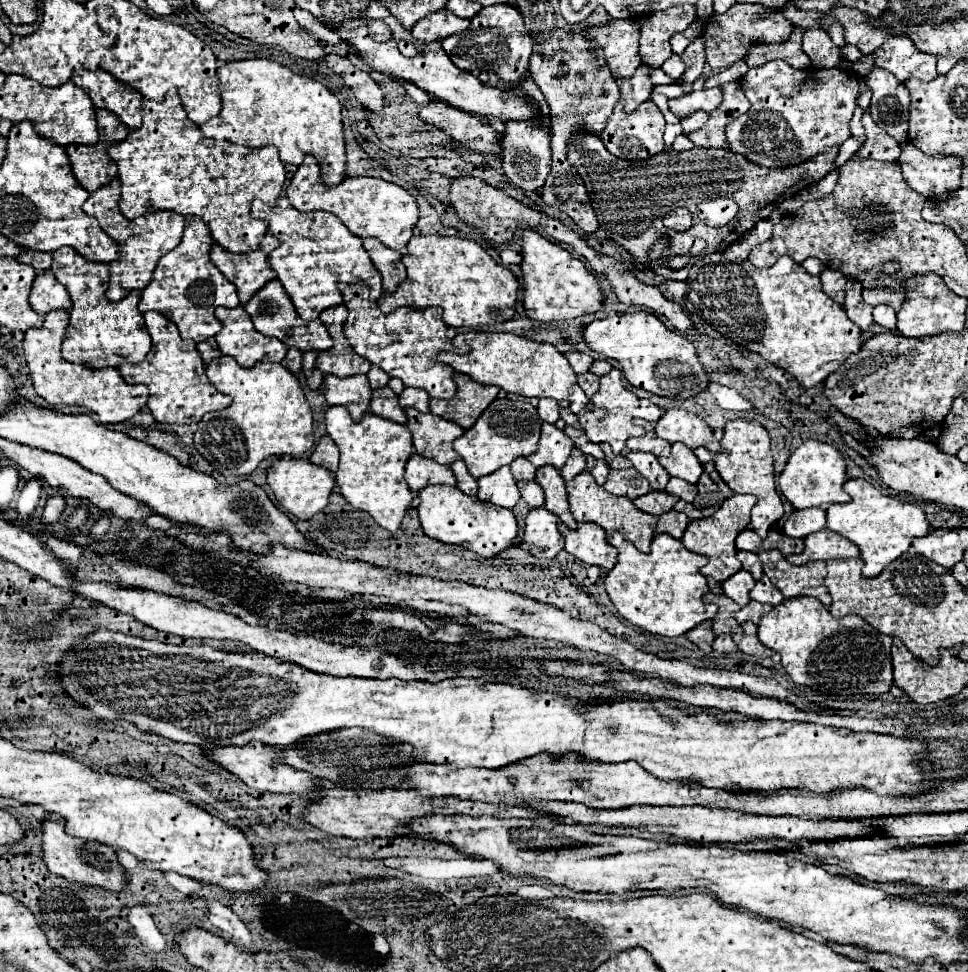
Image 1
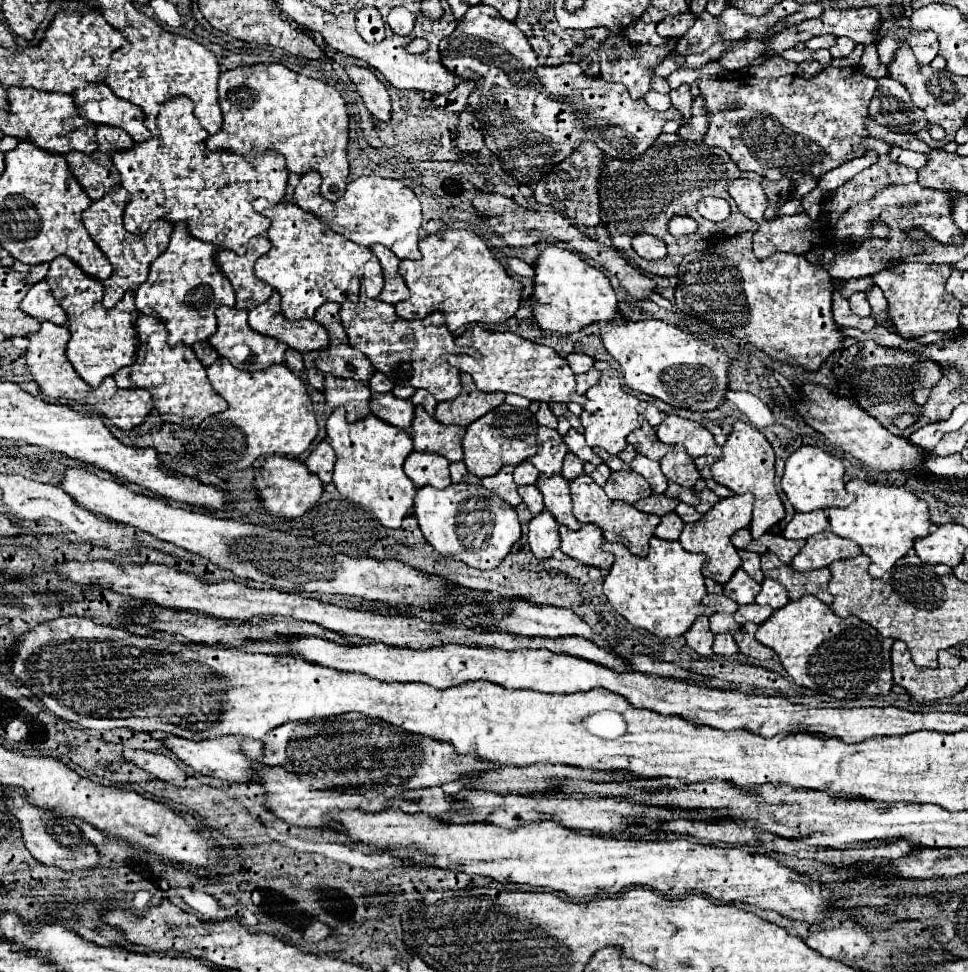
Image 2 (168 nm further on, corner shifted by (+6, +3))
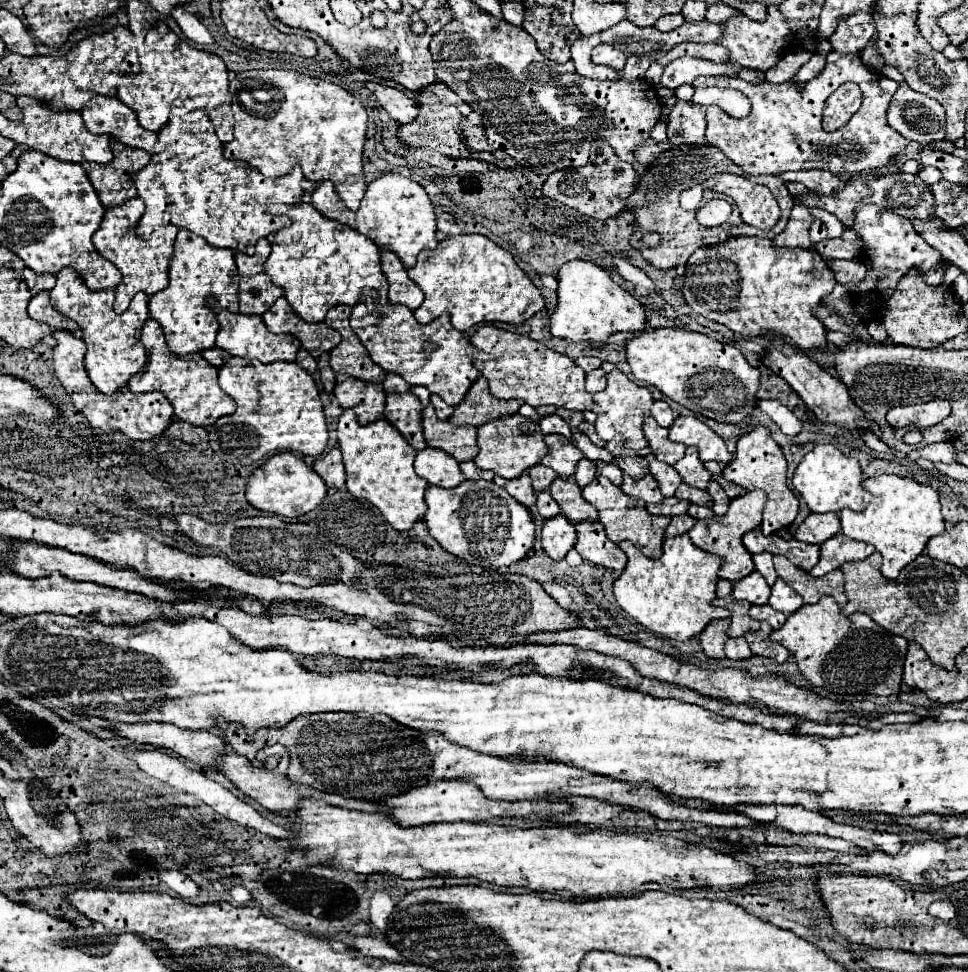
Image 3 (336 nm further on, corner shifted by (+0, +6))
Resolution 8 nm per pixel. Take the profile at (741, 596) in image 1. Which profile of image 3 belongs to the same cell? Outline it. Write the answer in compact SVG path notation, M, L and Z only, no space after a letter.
M753 570L749 576L745 576L745 580L735 582L731 596L735 600L747 600L751 604L767 604L769 594L771 594L769 584L757 570Z

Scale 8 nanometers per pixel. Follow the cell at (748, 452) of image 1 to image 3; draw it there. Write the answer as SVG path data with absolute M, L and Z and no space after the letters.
M755 426L749 434L743 434L735 448L735 458L723 468L723 476L729 482L739 484L743 490L763 490L767 494L767 504L763 510L761 532L765 536L777 532L783 526L789 526L799 510L799 502L795 494L787 488L787 462L781 452L781 446L771 438L769 428Z

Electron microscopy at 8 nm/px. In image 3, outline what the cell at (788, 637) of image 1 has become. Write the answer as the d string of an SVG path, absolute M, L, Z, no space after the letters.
M831 596L821 598L817 604L803 604L797 612L789 614L785 626L773 630L769 638L793 654L801 676L813 688L823 688L819 690L821 694L853 696L869 692L891 696L899 692L907 640L887 632L861 612L845 616Z

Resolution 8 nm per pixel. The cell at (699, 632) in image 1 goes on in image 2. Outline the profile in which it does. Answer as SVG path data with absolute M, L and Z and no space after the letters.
M705 615L699 617L693 623L693 627L685 633L685 639L687 639L687 645L695 653L699 653L703 657L711 657L713 655L713 639L715 639L715 635L709 629L709 617L705 617Z

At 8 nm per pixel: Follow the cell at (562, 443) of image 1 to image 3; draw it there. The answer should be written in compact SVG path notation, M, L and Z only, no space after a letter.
M547 434L545 444L549 452L541 460L541 464L553 468L561 478L569 478L575 472L575 466L583 458L583 454L569 440L561 438L561 434Z

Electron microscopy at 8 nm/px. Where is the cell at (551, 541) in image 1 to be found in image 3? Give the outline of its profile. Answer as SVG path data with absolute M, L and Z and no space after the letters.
M563 514L545 520L541 530L541 546L551 560L563 560L565 554L575 546L575 542L577 542L575 526L567 522Z

